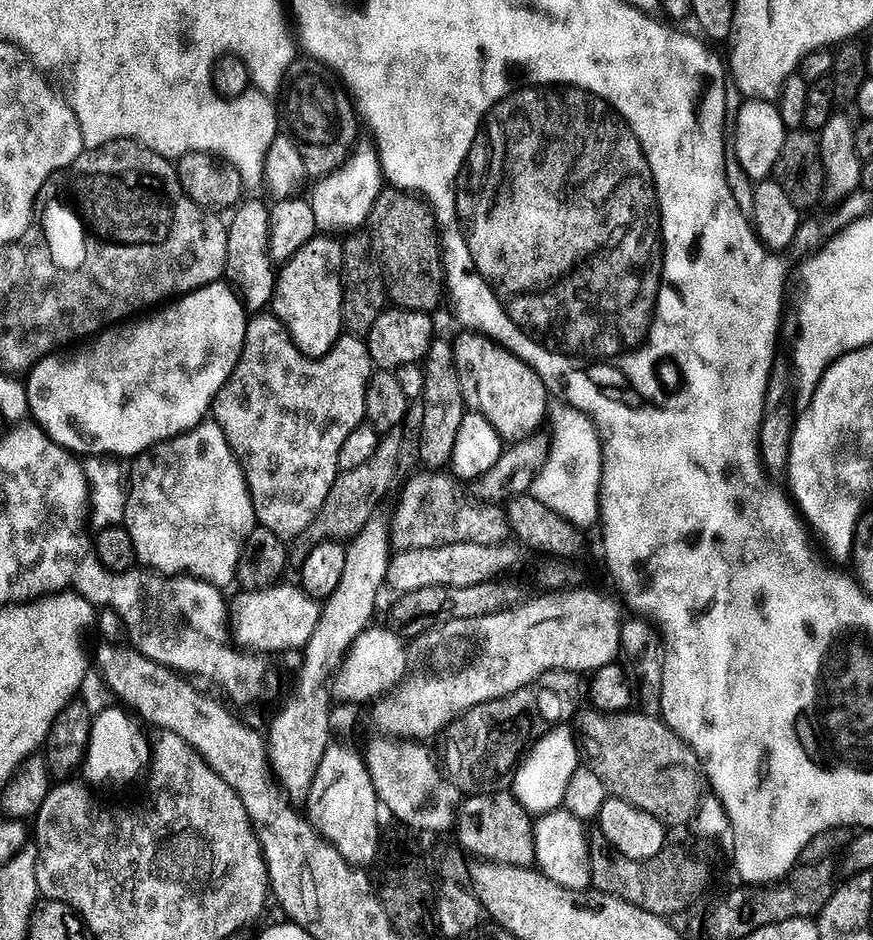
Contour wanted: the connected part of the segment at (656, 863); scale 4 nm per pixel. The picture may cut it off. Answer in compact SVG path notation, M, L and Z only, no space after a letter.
M607 842L599 843L593 843L590 848L591 887L597 892L605 892L607 896L622 898L655 916L673 918L686 911L707 894L712 884L712 867L716 860L708 848L676 850L668 846L654 858L635 860L626 858Z

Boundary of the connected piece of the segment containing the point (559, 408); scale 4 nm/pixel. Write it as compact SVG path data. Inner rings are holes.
M563 402L551 405L550 428L551 424L548 457L532 484L530 495L576 528L588 530L600 519L600 483L604 473L604 445L600 433L584 412Z

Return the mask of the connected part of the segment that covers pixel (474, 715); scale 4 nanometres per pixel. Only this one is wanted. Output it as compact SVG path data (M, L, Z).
M526 688L509 696L474 706L452 721L442 733L442 771L453 788L464 794L495 792L521 763L520 748L528 744L532 727L540 720L538 706L528 700Z

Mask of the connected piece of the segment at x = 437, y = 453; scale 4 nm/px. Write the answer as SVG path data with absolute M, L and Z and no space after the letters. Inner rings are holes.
M440 338L433 339L430 350L422 364L425 374L425 390L422 397L420 427L420 460L428 470L444 470L452 464L454 442L458 442L458 430L466 415L466 405L462 394L462 378L458 378L456 349Z

